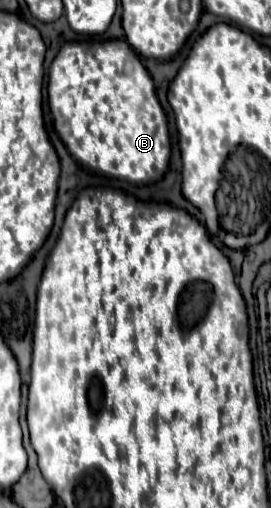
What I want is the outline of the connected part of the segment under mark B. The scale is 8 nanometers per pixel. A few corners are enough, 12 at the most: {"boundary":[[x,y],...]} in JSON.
{"boundary":[[124,39],[66,43],[54,127],[76,163],[166,175],[166,115]]}

